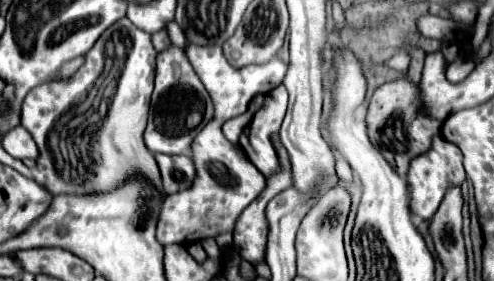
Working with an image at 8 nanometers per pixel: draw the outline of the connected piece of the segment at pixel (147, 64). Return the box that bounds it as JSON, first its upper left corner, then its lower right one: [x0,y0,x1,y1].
[17,17,161,195]

